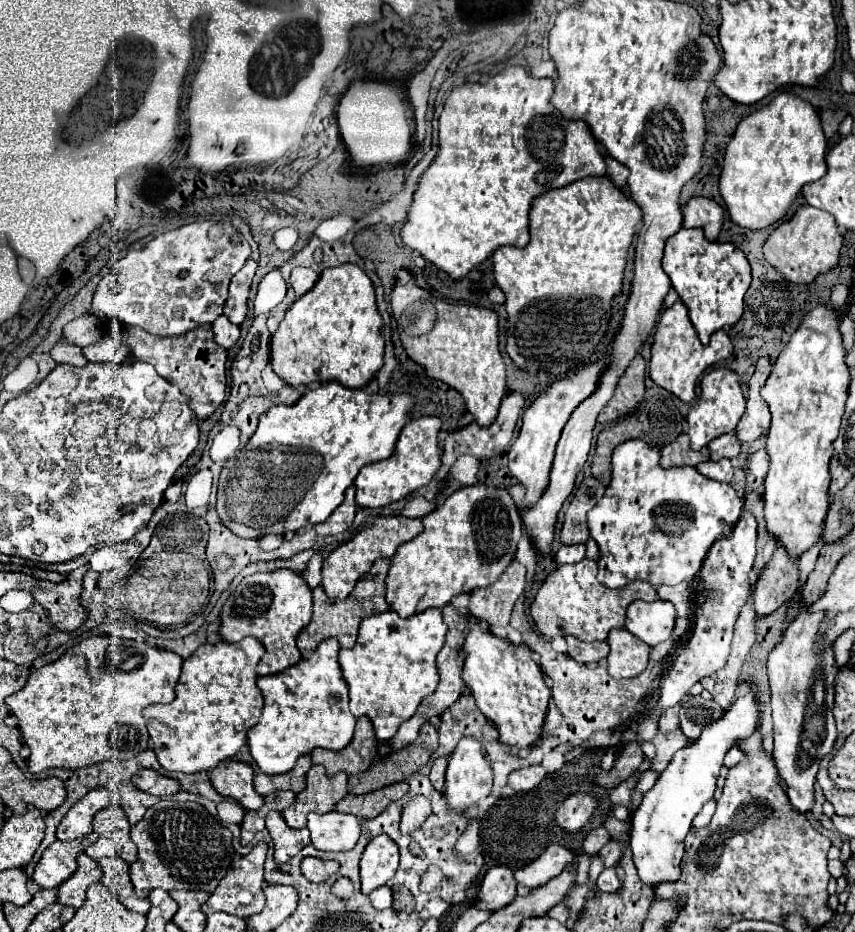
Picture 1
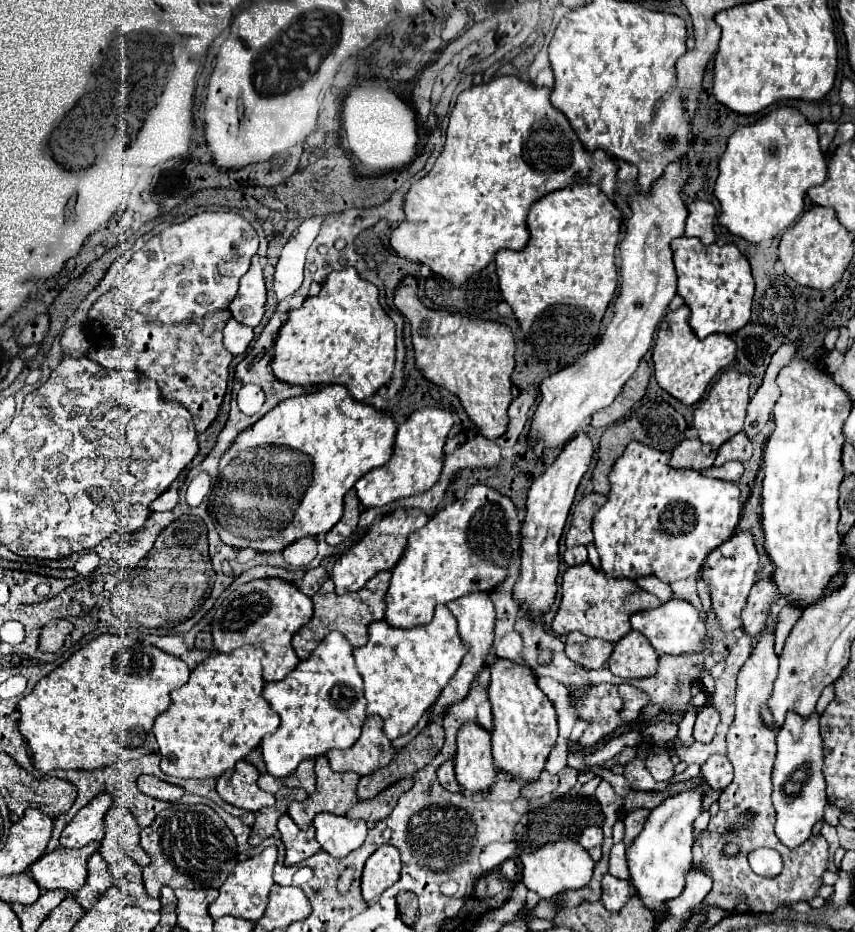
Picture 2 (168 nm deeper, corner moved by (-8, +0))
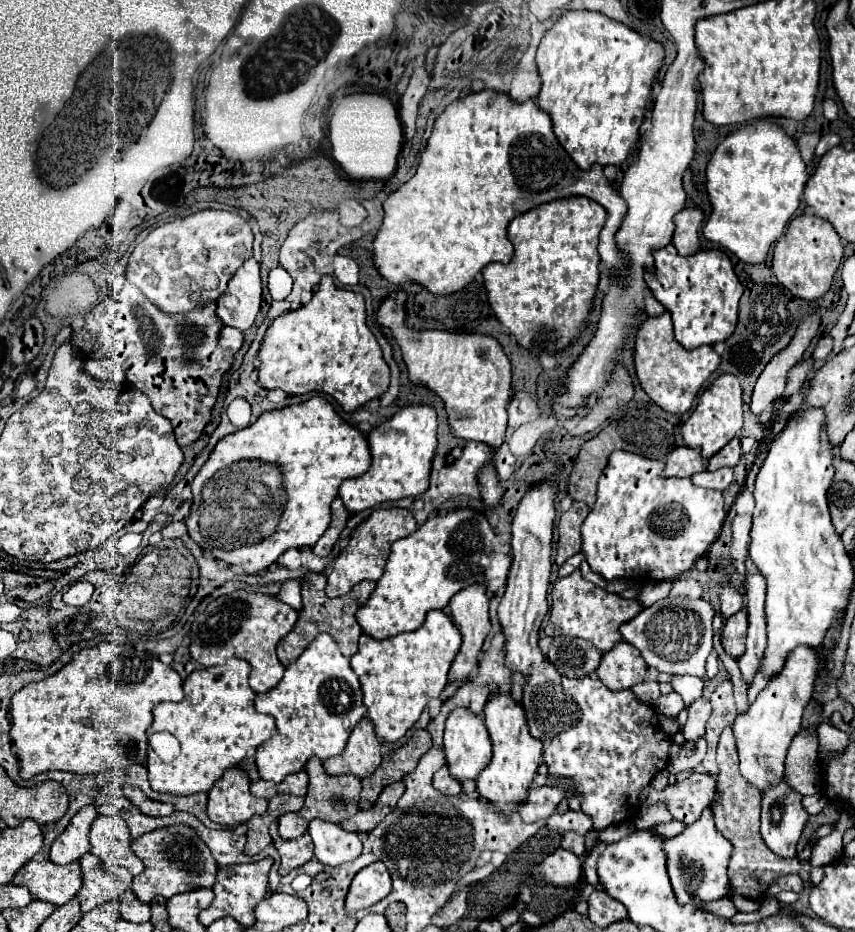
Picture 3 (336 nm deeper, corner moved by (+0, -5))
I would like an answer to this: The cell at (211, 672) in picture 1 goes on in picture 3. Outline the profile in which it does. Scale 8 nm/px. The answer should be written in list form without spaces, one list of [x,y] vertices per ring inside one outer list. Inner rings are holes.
[[[231,659],[225,665],[195,669],[183,683],[183,691],[185,691],[183,701],[159,703],[153,709],[155,719],[153,719],[153,725],[149,727],[149,733],[165,729],[165,731],[173,733],[181,743],[181,753],[171,763],[163,763],[153,751],[149,753],[149,757],[147,757],[149,783],[155,791],[175,793],[175,795],[191,795],[191,793],[201,793],[201,791],[207,793],[213,787],[213,783],[223,775],[225,769],[241,763],[251,749],[257,749],[261,743],[265,743],[273,735],[275,721],[269,715],[257,713],[253,707],[255,691],[247,683],[249,673],[251,673],[251,665],[247,665],[247,661],[243,661],[243,659]]]

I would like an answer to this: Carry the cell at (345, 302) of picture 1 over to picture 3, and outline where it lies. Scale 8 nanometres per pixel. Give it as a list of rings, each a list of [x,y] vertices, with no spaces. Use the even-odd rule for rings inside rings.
[[[325,275],[311,301],[295,311],[279,315],[267,329],[259,349],[259,381],[265,389],[283,389],[289,395],[305,395],[311,391],[331,395],[345,411],[355,411],[367,401],[381,397],[390,383],[390,369],[383,359],[383,351],[367,327],[365,299],[361,293],[339,289],[331,275]]]

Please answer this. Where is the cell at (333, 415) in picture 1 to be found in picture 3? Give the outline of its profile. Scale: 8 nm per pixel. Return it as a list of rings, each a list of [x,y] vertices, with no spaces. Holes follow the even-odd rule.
[[[315,395],[299,405],[289,405],[289,407],[283,407],[283,409],[273,409],[273,411],[267,411],[263,413],[253,425],[237,431],[237,433],[231,433],[227,437],[223,437],[211,457],[207,459],[207,463],[203,465],[201,473],[193,479],[191,487],[193,487],[193,507],[191,507],[191,515],[187,517],[187,529],[189,529],[189,535],[195,539],[195,543],[199,547],[203,547],[203,551],[211,553],[215,559],[221,559],[221,561],[227,561],[229,565],[239,565],[245,569],[245,573],[257,573],[257,571],[263,571],[267,569],[271,563],[277,561],[277,557],[291,549],[291,547],[313,547],[321,535],[327,531],[329,523],[331,523],[331,501],[337,497],[339,493],[339,487],[343,481],[351,479],[351,477],[359,477],[363,473],[367,473],[371,467],[371,451],[369,451],[369,441],[367,441],[367,435],[363,431],[359,431],[357,427],[353,427],[351,423],[343,421],[337,411],[333,409],[333,405],[321,397],[321,395]]]

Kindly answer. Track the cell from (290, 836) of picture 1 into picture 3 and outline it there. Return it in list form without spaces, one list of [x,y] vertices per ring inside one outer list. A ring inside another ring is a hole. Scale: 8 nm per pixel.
[[[277,821],[269,825],[269,833],[273,837],[273,845],[281,855],[281,865],[279,865],[279,875],[287,875],[291,869],[305,865],[313,857],[313,845],[311,845],[311,835],[305,833],[297,839],[283,839],[277,833]]]

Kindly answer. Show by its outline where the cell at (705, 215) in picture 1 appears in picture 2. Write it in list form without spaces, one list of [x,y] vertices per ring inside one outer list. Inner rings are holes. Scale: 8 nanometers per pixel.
[[[695,200],[687,208],[689,208],[689,216],[687,216],[685,234],[699,238],[705,246],[713,244],[715,242],[713,224],[715,224],[715,214],[717,214],[715,206],[711,202]]]

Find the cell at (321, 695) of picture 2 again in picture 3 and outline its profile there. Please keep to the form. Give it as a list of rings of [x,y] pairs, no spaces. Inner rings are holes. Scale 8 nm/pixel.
[[[329,633],[315,637],[303,655],[285,669],[277,687],[255,697],[255,709],[271,715],[277,725],[271,739],[257,747],[259,775],[271,783],[281,783],[285,775],[301,771],[311,757],[325,761],[343,753],[353,727],[367,711],[357,675]]]

